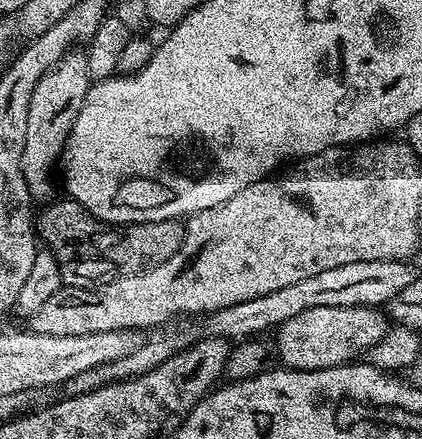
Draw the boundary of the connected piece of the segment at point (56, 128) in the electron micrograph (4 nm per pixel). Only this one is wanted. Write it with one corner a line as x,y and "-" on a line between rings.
84,51
67,53
55,67
42,75
42,79
38,79
38,87
34,87
34,95
30,95
30,111
26,115
26,143
22,147
22,175
32,198
53,196
52,168
61,164
74,119
78,119
82,103
86,103
89,88
90,78

